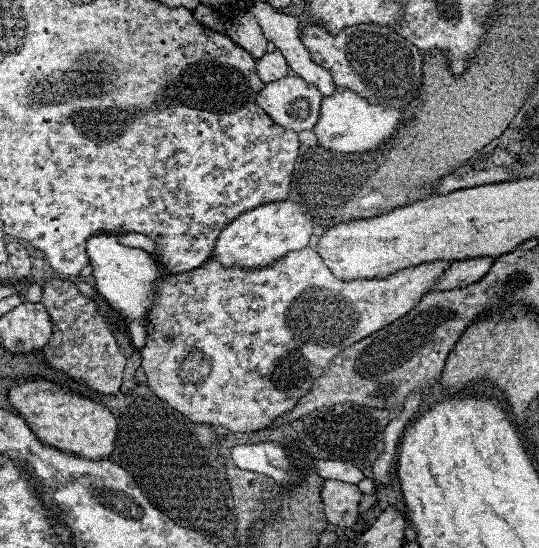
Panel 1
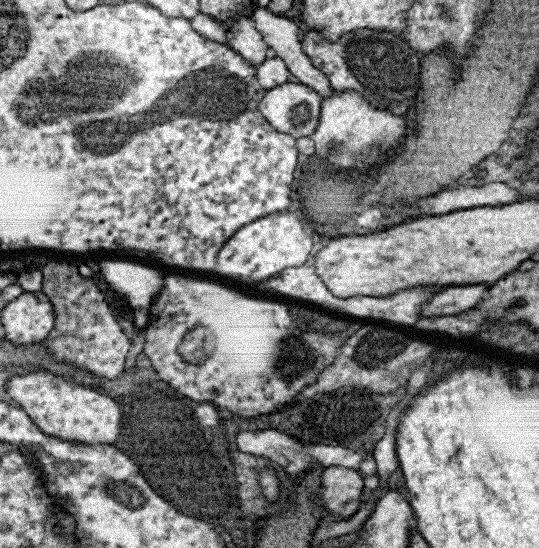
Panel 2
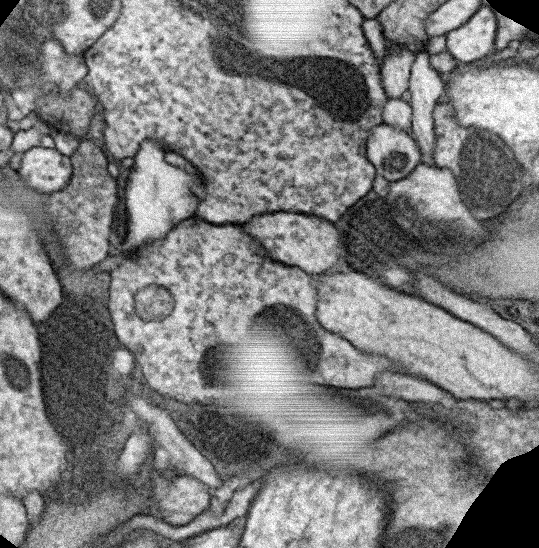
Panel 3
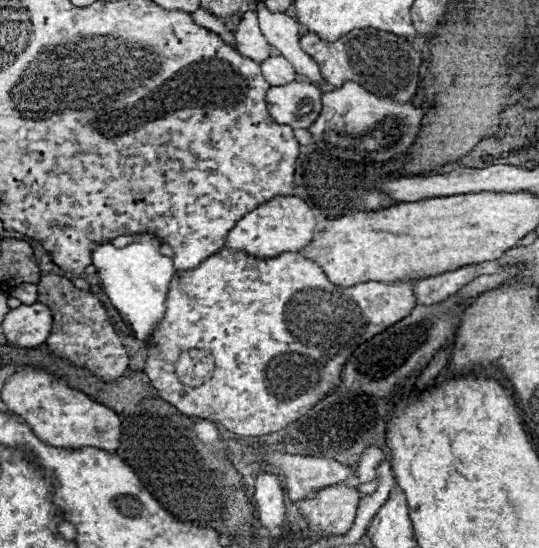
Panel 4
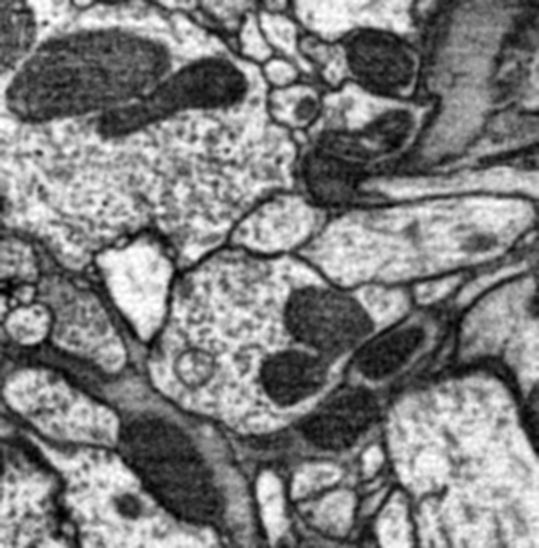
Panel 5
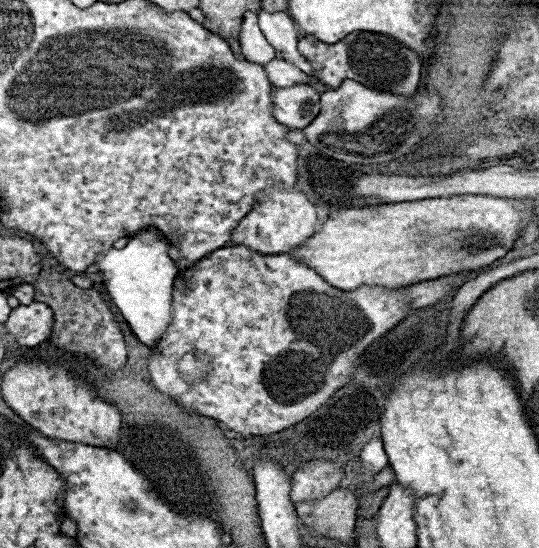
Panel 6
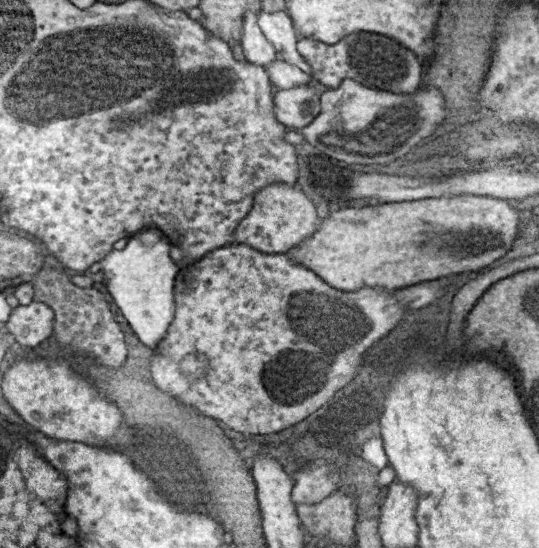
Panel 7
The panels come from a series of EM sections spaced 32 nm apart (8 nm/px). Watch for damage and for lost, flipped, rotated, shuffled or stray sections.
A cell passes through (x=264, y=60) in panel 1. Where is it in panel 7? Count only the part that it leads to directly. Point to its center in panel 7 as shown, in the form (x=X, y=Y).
(x=284, y=76)

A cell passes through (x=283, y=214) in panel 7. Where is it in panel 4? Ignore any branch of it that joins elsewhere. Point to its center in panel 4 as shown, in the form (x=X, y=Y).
(x=287, y=225)

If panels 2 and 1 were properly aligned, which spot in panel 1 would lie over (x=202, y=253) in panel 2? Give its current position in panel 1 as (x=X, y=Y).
(x=204, y=236)

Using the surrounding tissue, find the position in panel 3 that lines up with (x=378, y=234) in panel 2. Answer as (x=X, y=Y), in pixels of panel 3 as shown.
(x=394, y=294)

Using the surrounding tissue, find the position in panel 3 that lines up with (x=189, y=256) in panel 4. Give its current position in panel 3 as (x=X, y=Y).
(x=216, y=211)

